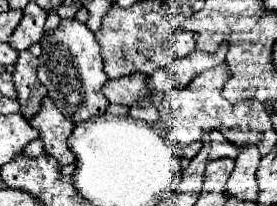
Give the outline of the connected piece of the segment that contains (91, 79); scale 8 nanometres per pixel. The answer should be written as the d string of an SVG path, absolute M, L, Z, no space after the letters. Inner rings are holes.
M66 19L52 35L42 39L42 55L38 67L38 79L48 89L48 97L54 99L56 107L74 121L74 125L88 121L90 117L104 115L108 109L108 99L102 95L102 85L106 83L106 73L100 57L100 45L94 33L76 19Z

